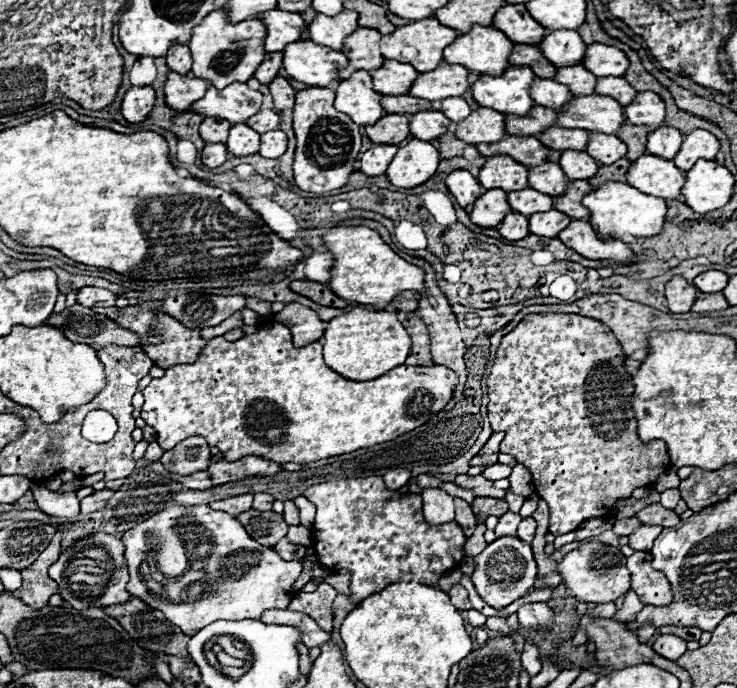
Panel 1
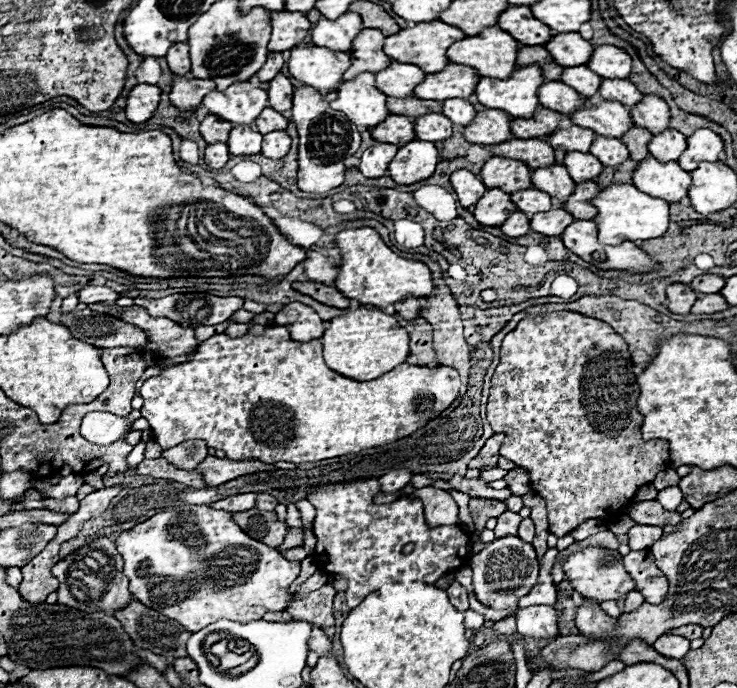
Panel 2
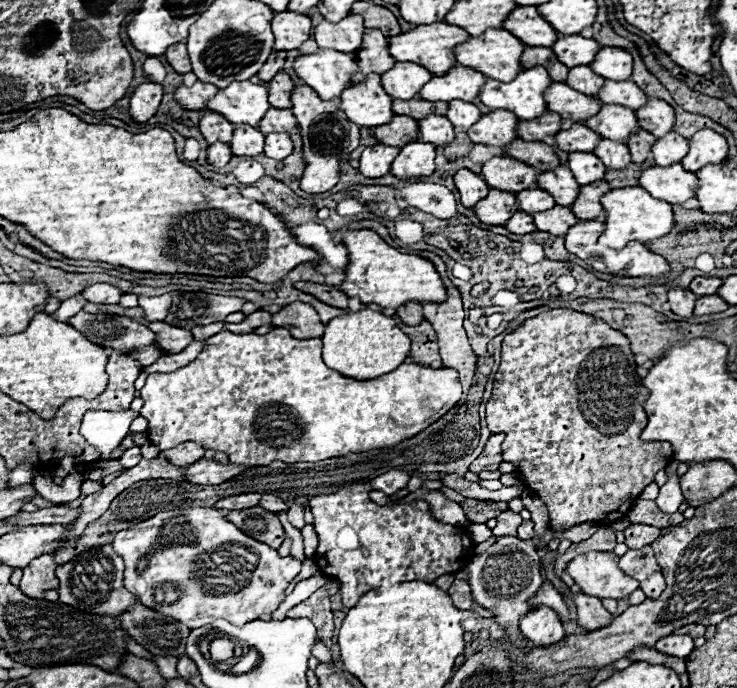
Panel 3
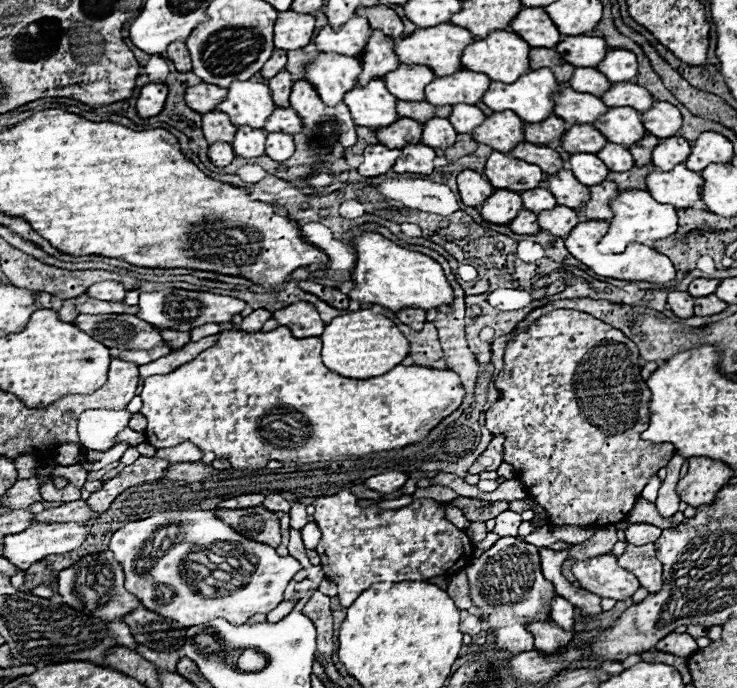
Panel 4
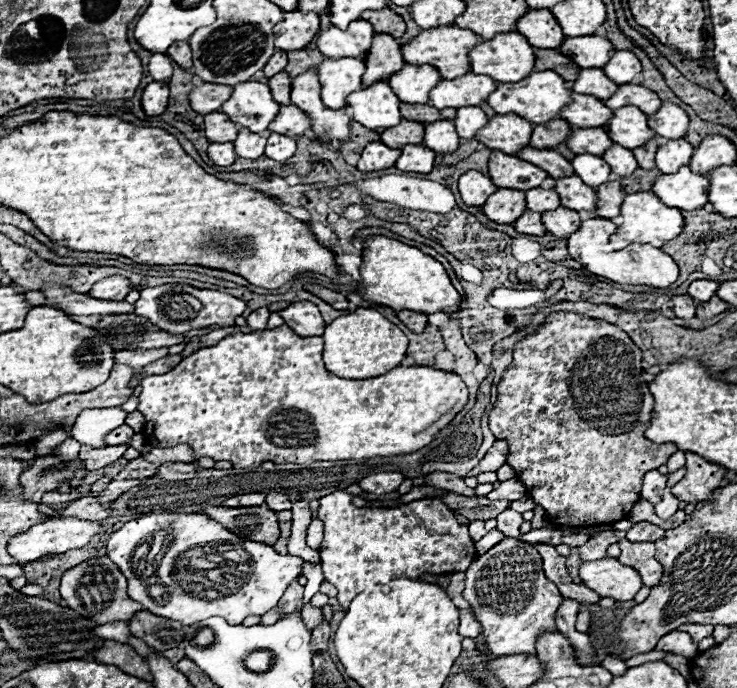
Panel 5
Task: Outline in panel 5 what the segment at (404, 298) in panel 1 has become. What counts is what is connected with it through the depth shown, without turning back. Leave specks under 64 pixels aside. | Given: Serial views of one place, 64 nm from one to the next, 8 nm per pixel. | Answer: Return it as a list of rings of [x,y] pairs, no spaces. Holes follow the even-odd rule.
[[[400,310],[400,312],[398,312],[398,318],[400,318],[402,324],[406,324],[406,326],[408,326],[412,332],[416,332],[416,334],[424,332],[424,328],[426,328],[426,324],[428,324],[426,314],[422,314],[422,312],[412,312],[412,310]]]

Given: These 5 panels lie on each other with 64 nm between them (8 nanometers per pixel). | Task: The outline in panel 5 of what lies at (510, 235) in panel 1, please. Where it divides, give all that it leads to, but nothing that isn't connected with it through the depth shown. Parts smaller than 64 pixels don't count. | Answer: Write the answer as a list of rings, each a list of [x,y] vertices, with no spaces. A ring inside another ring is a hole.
[[[526,210],[520,218],[516,218],[516,222],[512,226],[520,234],[530,234],[530,236],[542,236],[542,234],[546,234],[544,226],[540,226],[540,214],[532,214],[530,210]]]

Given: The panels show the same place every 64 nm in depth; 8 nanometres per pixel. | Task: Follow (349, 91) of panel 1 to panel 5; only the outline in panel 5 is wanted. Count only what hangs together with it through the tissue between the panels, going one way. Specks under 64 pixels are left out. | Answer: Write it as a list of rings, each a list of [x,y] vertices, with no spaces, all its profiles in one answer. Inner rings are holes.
[[[376,82],[368,88],[348,94],[348,106],[352,108],[352,118],[370,130],[386,130],[402,120],[398,108],[400,100],[392,94],[386,82]]]

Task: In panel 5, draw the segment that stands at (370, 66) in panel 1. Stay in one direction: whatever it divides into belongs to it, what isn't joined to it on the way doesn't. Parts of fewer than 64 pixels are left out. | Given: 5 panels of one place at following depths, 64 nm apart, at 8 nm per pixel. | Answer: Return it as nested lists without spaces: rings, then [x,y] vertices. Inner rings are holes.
[[[374,34],[372,46],[366,54],[366,72],[362,76],[362,84],[370,86],[374,82],[388,80],[392,72],[398,72],[404,66],[400,44],[388,34]]]

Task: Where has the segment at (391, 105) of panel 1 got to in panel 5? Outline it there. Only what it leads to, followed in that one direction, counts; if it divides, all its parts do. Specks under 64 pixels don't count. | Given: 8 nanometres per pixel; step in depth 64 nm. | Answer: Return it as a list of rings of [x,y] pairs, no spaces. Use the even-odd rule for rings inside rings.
[[[404,102],[400,104],[400,114],[402,118],[416,120],[422,124],[456,118],[456,110],[436,110],[434,106],[428,106],[428,104],[404,104]]]

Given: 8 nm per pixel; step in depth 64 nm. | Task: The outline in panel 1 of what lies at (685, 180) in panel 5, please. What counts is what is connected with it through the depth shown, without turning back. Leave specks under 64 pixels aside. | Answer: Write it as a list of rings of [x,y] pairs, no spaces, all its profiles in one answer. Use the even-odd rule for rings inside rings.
[[[642,154],[634,160],[626,172],[626,182],[644,194],[658,198],[678,198],[684,186],[684,174],[672,160],[664,160],[652,154]]]

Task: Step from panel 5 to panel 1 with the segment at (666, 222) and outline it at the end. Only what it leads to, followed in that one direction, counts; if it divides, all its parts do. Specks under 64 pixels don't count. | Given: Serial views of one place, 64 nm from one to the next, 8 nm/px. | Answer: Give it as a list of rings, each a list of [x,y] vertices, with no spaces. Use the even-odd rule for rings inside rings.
[[[606,182],[600,184],[598,188],[594,188],[592,192],[588,192],[582,198],[582,206],[586,206],[590,210],[590,224],[600,230],[600,238],[604,240],[620,240],[622,236],[634,236],[634,238],[642,238],[642,236],[656,236],[660,234],[662,226],[664,226],[664,216],[666,216],[666,202],[650,196],[650,194],[642,194],[640,190],[624,184],[624,182]]]

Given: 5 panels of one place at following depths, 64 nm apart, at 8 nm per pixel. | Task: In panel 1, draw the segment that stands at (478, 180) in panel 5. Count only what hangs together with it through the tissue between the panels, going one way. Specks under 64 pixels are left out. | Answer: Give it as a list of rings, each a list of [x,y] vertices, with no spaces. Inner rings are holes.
[[[454,170],[452,174],[448,174],[446,186],[448,186],[450,194],[456,198],[458,206],[462,206],[462,208],[470,206],[484,192],[480,182],[468,170]]]

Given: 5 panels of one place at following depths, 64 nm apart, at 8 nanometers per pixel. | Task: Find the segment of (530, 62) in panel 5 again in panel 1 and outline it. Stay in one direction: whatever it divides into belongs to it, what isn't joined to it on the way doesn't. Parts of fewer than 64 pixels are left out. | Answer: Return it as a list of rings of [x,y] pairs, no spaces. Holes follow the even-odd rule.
[[[472,26],[468,34],[462,34],[444,48],[444,62],[460,64],[480,74],[502,74],[508,62],[508,50],[512,42],[500,30],[492,26]]]

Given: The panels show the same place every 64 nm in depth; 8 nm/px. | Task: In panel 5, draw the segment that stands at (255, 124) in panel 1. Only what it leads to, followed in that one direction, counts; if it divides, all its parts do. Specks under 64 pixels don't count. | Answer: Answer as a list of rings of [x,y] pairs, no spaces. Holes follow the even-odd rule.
[[[292,104],[282,106],[272,124],[268,126],[268,130],[280,130],[280,134],[292,134],[292,136],[300,136],[308,128],[310,128],[308,116],[304,116],[304,112]]]

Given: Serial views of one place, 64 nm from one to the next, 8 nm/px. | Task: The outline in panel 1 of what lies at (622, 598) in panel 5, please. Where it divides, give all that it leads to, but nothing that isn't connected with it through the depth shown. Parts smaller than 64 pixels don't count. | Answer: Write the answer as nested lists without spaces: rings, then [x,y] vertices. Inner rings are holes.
[[[586,542],[580,544],[576,550],[568,552],[558,564],[556,572],[562,576],[562,582],[566,584],[566,590],[570,596],[574,596],[580,602],[614,602],[620,596],[624,596],[630,588],[630,572],[626,570],[624,554],[620,548],[602,544],[602,542]]]

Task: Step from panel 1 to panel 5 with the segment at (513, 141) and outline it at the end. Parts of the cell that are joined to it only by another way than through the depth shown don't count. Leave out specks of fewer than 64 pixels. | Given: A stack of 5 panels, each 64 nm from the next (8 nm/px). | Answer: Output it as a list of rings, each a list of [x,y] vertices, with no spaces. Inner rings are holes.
[[[532,146],[522,148],[518,154],[518,158],[524,158],[526,162],[532,162],[534,166],[540,166],[542,170],[548,172],[550,178],[562,178],[562,176],[572,176],[572,166],[570,162],[558,154],[556,150],[538,150]]]

